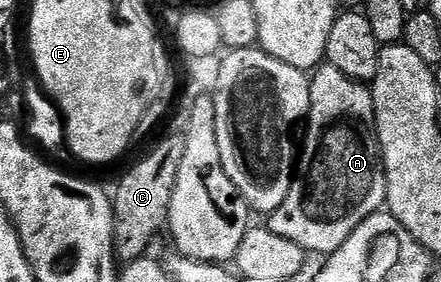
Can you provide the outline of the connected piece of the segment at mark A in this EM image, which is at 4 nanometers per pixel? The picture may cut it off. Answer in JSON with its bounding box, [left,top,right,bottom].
[268,64,386,256]

